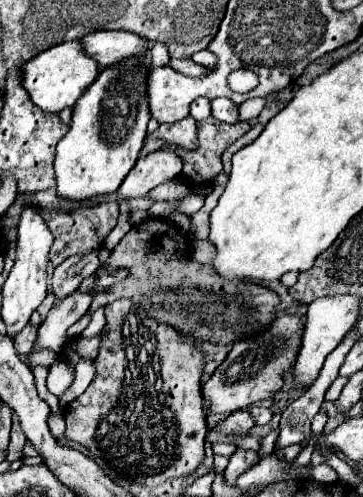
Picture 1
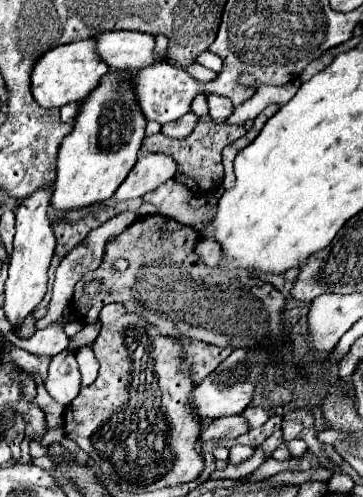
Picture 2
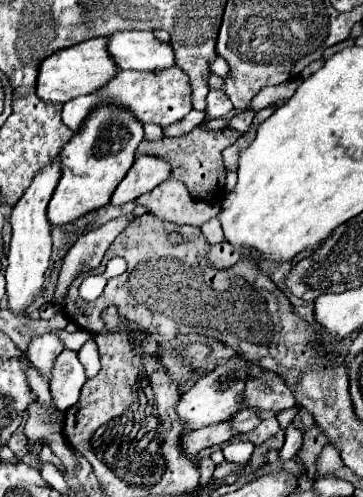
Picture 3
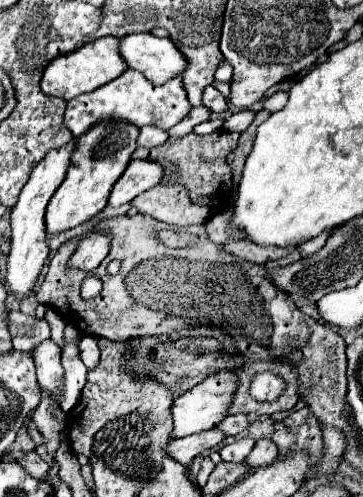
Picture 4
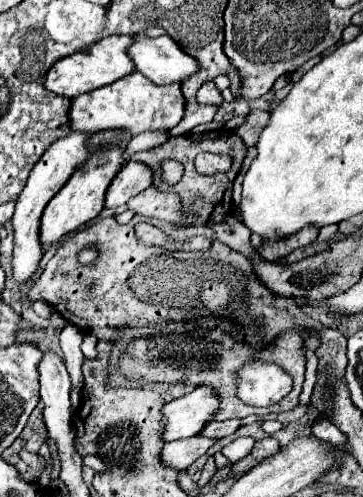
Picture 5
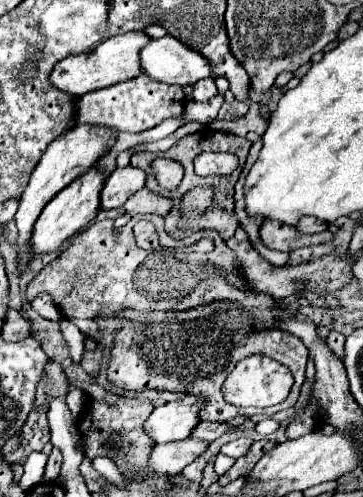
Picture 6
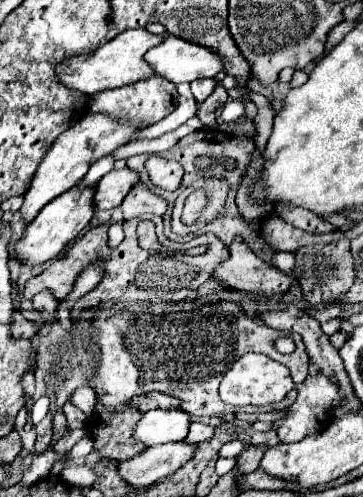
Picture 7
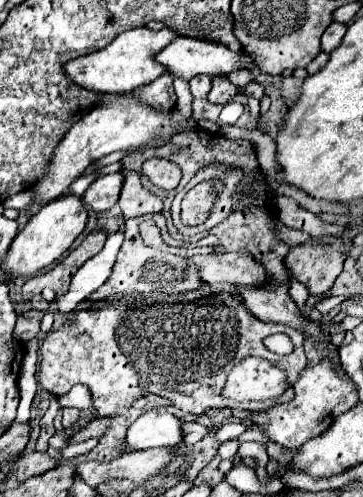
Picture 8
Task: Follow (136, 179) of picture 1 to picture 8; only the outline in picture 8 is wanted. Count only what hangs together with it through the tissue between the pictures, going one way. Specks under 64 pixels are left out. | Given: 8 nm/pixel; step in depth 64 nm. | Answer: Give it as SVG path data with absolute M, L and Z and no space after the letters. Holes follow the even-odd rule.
M116 172L116 174L106 174L106 176L100 176L96 178L88 190L84 192L82 196L82 202L88 210L94 210L94 212L104 212L104 210L110 210L116 202L118 202L118 196L120 196L120 188L122 188L122 172Z

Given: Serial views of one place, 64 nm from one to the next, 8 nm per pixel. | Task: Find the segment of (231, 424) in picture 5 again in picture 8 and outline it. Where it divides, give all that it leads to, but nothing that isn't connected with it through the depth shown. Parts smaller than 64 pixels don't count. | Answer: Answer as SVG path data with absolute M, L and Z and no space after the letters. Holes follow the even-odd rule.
M184 422L184 426L182 426L182 434L184 434L186 444L194 444L194 442L202 440L206 436L206 432L208 432L208 428L198 422Z

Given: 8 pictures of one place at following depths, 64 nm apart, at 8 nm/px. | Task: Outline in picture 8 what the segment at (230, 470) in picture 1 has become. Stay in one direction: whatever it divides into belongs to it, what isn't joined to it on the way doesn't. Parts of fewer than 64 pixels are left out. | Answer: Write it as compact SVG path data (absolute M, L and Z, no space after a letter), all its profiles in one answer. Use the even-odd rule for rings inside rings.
M230 440L230 442L224 442L222 446L220 446L220 450L218 450L218 454L220 454L220 458L222 460L230 460L230 458L234 458L236 456L236 452L238 452L238 442L236 440Z

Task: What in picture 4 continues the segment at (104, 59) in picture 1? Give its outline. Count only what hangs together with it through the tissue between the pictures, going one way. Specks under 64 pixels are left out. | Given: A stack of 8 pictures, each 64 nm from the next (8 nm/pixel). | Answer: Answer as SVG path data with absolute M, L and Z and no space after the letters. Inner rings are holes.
M148 32L124 36L120 40L120 54L126 60L128 68L134 68L134 70L142 72L144 76L148 76L148 80L152 84L164 84L164 82L184 74L184 70L188 68L188 60L182 56L182 52L174 46L174 42L170 38L156 38Z

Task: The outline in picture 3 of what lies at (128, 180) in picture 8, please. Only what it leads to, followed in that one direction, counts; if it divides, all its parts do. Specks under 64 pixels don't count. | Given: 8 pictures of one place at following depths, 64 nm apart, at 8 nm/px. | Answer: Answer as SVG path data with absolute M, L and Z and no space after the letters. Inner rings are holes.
M166 180L148 194L142 194L140 198L136 198L136 204L146 206L150 214L166 222L174 222L180 226L202 226L218 214L218 204L194 202L188 194L188 188L174 180Z

